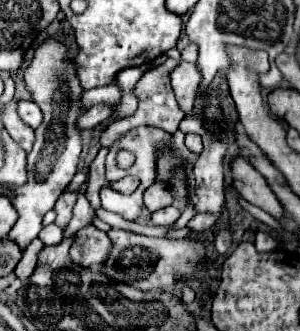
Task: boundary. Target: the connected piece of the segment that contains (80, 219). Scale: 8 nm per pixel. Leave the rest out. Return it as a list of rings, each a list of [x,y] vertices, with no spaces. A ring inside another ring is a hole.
[[[85,181],[85,183],[79,187],[79,191],[77,191],[77,203],[75,203],[75,209],[73,209],[73,219],[69,221],[69,225],[67,225],[65,231],[63,231],[65,237],[73,237],[81,227],[89,225],[91,219],[95,217],[89,201],[87,201],[87,197],[85,197],[85,191],[87,191],[87,181]]]

